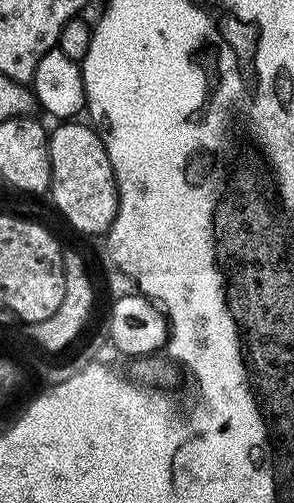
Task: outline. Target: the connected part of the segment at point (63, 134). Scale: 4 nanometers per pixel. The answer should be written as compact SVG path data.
M60 121L56 128L51 128L48 137L48 152L52 166L52 186L50 196L56 202L55 210L63 216L63 222L73 227L74 232L83 233L85 236L98 236L107 232L112 222L116 220L116 210L120 204L120 192L116 190L114 169L110 165L110 157L100 139L100 132L95 126L80 121Z

